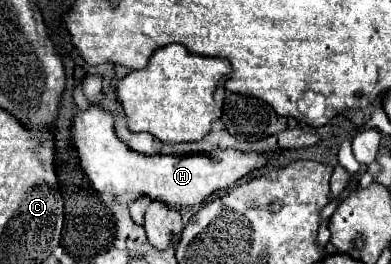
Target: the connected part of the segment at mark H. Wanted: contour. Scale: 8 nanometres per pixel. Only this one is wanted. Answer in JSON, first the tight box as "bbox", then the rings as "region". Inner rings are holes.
{"bbox":[71,106,273,208],"region":[[[89,106],[73,118],[71,142],[79,156],[79,166],[97,192],[109,192],[117,202],[133,202],[141,196],[159,200],[173,208],[197,206],[211,194],[227,190],[249,172],[263,168],[273,152],[241,152],[235,148],[211,150],[211,154],[153,154],[143,156],[129,150],[115,134],[113,118],[101,106]]]}

